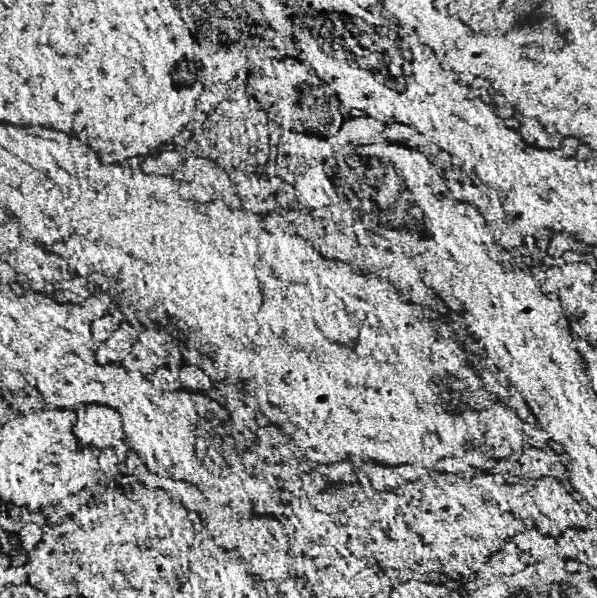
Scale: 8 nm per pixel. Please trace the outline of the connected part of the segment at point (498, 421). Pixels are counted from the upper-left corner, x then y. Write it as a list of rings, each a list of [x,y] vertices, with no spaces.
[[[495,402],[482,410],[481,419],[485,423],[483,455],[500,460],[511,457],[522,448],[521,421],[510,409]]]

